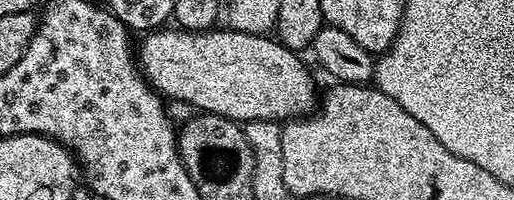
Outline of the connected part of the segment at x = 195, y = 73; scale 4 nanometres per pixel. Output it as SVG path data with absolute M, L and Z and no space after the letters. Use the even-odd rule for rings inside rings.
M156 29L142 36L143 44L137 47L137 62L143 72L143 76L147 82L163 96L164 100L171 101L176 99L179 103L192 103L194 110L199 113L209 115L220 115L226 119L233 120L234 123L240 125L244 123L252 123L260 119L261 121L290 121L300 117L306 117L316 110L317 107L317 91L315 95L315 83L311 80L311 75L307 72L307 67L302 63L300 56L296 52L289 50L284 43L279 42L278 38L272 37L270 34L264 33L254 35L253 33L245 33L244 31L233 31L230 29L212 29L210 31L185 31L182 29Z

